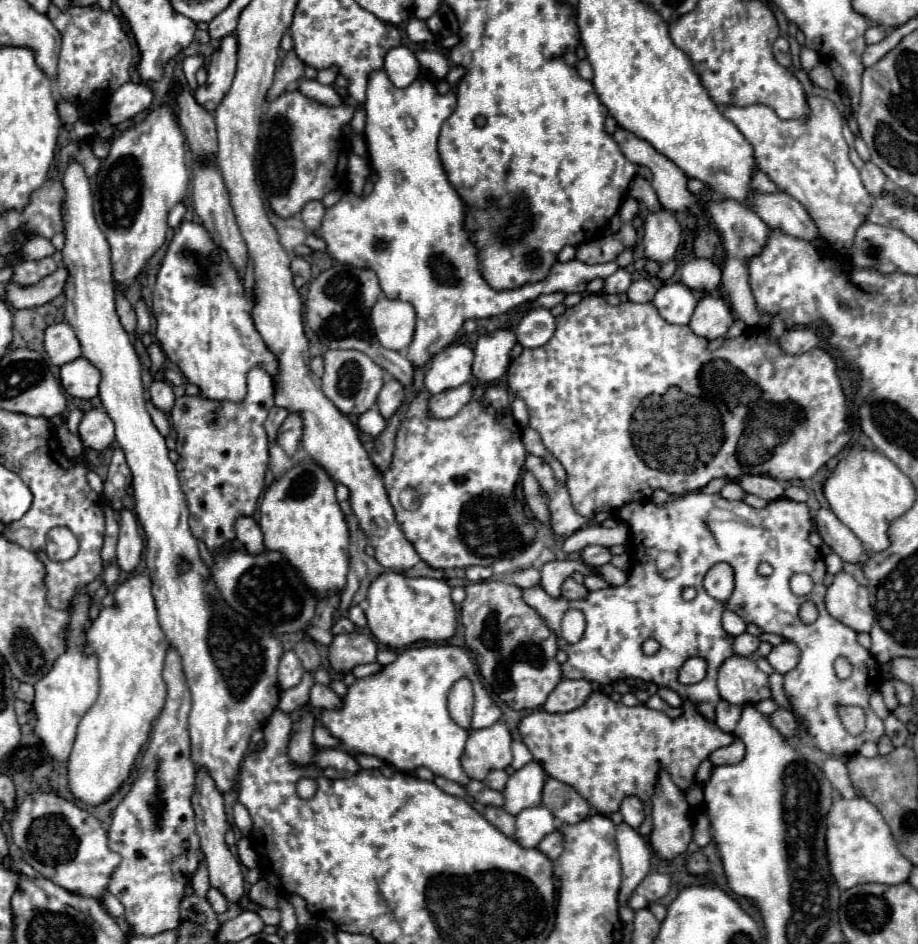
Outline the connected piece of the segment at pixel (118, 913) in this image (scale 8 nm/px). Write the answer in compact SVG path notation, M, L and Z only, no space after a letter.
M109 892L103 894L103 906L105 906L105 910L111 916L115 916L115 918L121 918L123 916L123 904L121 902L111 902L111 894Z

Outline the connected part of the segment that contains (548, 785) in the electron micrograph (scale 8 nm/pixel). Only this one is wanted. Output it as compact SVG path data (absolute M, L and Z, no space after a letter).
M547 778L543 786L543 800L541 804L551 810L551 814L565 822L565 824L577 824L583 818L589 816L589 804L583 800L575 788L569 784L563 784L555 778Z

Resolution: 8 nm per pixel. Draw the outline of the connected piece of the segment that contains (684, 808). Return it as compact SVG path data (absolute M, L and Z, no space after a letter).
M663 770L659 772L659 782L657 782L657 792L653 796L653 830L649 836L649 844L655 852L657 858L661 860L673 860L681 854L687 852L687 846L691 842L691 810L685 800L685 794L673 784L671 776Z

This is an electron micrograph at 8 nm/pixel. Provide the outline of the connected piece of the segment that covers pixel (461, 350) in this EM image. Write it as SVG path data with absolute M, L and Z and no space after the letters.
M451 344L441 350L427 366L425 386L431 394L457 388L471 380L473 350L463 344Z

